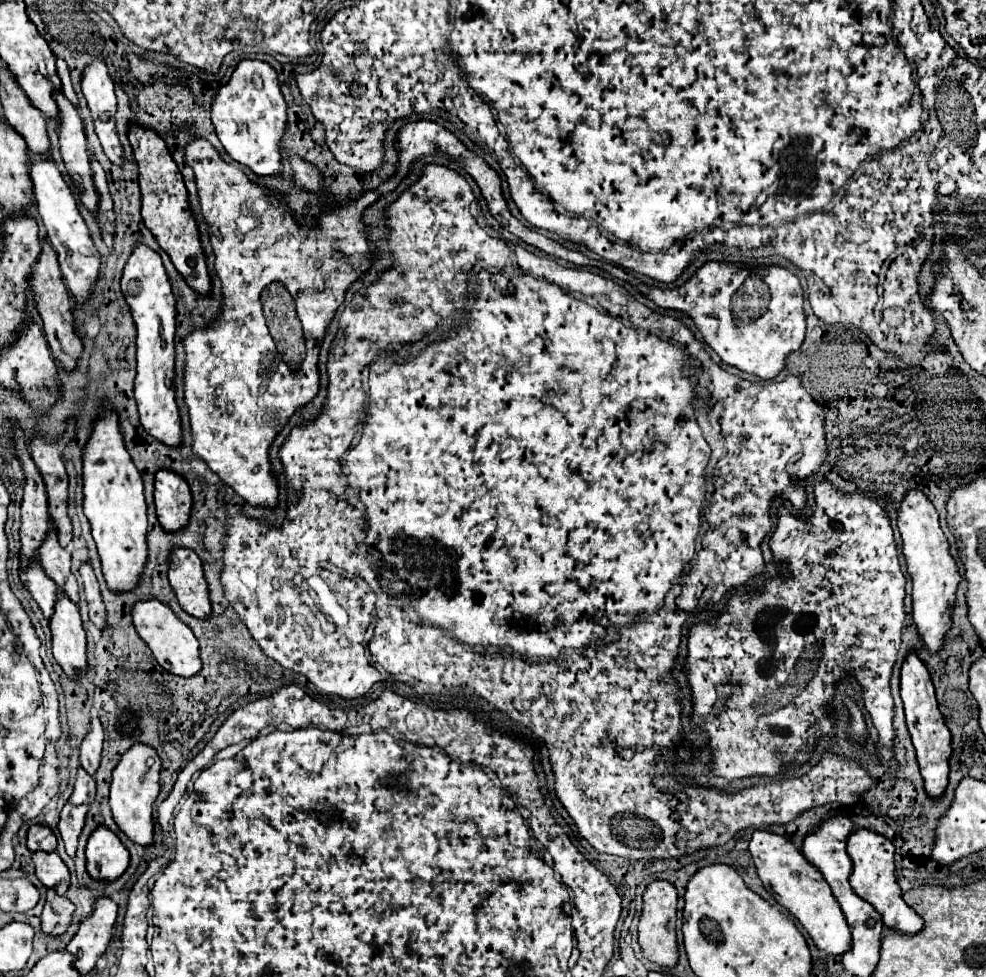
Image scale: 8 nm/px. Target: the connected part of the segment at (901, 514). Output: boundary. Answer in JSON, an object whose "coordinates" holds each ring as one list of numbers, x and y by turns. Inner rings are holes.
{"coordinates":[[920,489,906,491,900,511,898,511,898,529,904,541,904,557,908,573,912,577,912,617,918,625,918,631,930,651,942,647,944,633,950,629,950,607,954,605,954,595,960,583,960,573,956,561,950,557,950,545,946,535,938,525,938,511]]}

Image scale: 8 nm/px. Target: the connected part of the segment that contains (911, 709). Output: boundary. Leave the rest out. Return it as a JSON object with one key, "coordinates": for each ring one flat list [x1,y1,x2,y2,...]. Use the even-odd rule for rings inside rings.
{"coordinates":[[910,649,904,659,900,687,902,687,902,701,904,701,904,711,906,711,906,725,912,735,912,743,916,747,916,759,920,765,920,773,924,777,924,787,930,793,930,797,938,797,938,795,942,795,942,791,946,789,946,783,948,783,950,731,942,719,942,713,938,711,930,671,914,649]]}

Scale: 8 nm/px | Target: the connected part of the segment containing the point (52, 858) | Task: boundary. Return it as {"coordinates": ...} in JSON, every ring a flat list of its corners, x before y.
{"coordinates":[[36,851,32,861,34,861,34,867,36,867,38,879,46,887,56,889,58,895,64,895,68,885,70,885,70,873,68,873,68,867,64,865,64,861,60,859,60,855,56,851,54,853]]}

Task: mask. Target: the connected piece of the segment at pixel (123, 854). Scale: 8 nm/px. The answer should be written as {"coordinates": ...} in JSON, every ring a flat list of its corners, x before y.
{"coordinates":[[96,827,86,843,86,867,94,879,118,879,130,863,128,849,108,827]]}

